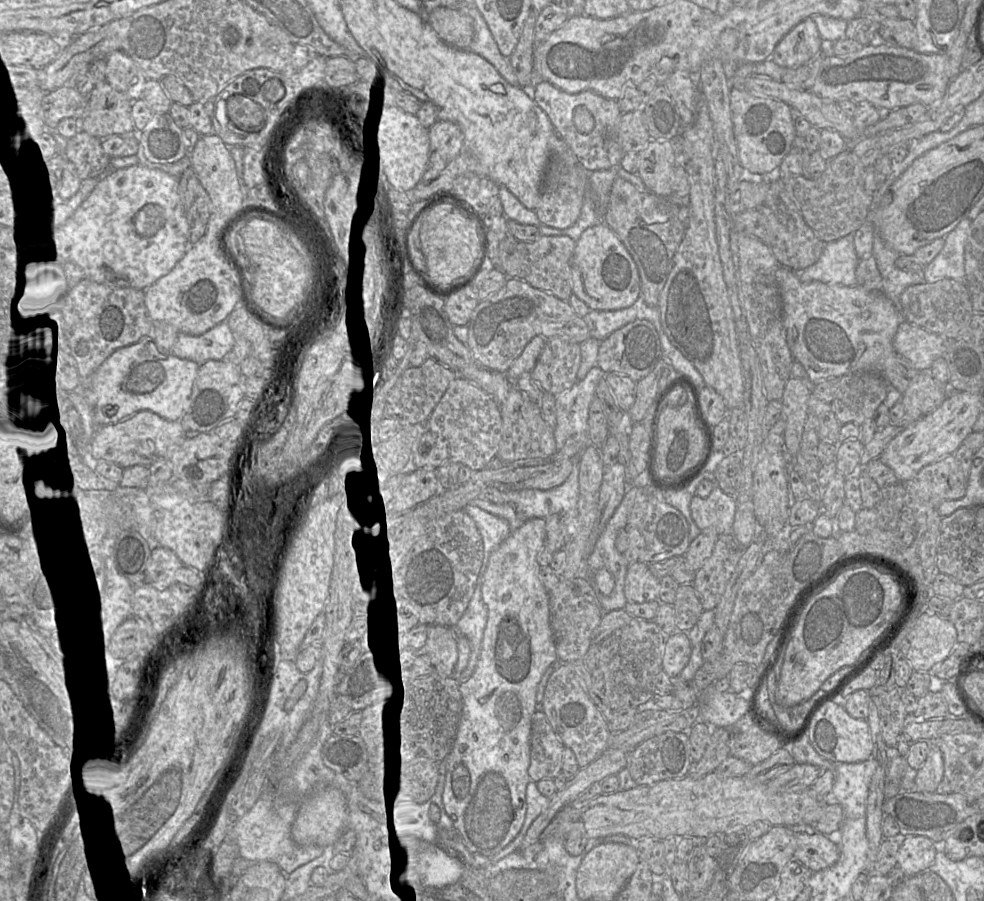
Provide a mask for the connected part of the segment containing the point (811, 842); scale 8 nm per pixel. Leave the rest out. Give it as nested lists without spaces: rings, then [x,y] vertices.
[[[794,833],[796,838],[796,850],[793,860],[797,860],[813,872],[834,865],[840,856],[839,846],[826,835]]]

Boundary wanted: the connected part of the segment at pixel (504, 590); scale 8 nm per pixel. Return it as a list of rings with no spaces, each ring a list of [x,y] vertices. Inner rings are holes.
[[[531,518],[524,522],[515,531],[503,540],[503,542],[491,553],[487,568],[482,578],[482,597],[487,608],[488,618],[482,639],[482,645],[475,670],[471,677],[460,683],[462,695],[462,714],[457,730],[457,735],[452,749],[446,759],[446,777],[443,791],[443,804],[446,813],[453,821],[454,828],[461,834],[465,846],[473,854],[492,857],[506,847],[520,832],[527,810],[526,787],[531,781],[528,775],[530,765],[530,739],[532,716],[536,711],[537,686],[546,669],[558,661],[553,631],[550,625],[549,591],[547,591],[540,580],[539,568],[536,556],[545,545],[546,521],[543,518]]]

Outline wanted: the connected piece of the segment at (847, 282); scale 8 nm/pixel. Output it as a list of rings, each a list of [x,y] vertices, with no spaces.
[[[854,234],[825,243],[819,259],[811,266],[797,270],[801,282],[819,281],[831,285],[858,286],[856,268],[859,262],[854,246]]]

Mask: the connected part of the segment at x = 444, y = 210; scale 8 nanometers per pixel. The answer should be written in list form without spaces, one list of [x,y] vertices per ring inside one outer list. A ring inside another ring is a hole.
[[[449,203],[437,205],[426,215],[420,229],[420,239],[429,277],[441,290],[450,290],[469,281],[483,258],[483,246],[475,223]]]

